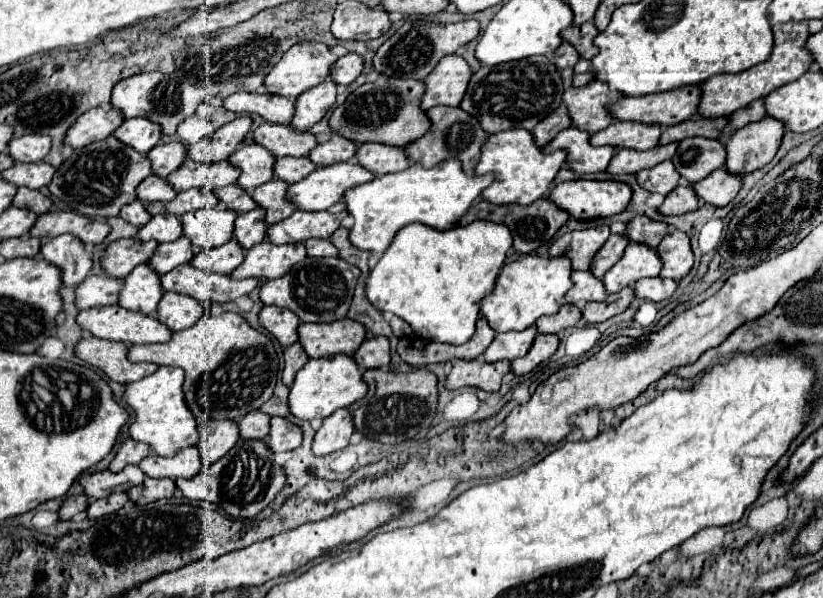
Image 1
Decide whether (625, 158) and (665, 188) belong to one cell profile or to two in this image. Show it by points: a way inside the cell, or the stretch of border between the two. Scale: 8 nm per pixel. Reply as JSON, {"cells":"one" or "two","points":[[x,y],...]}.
{"cells":"two","points":[[637,174],[644,169],[650,169],[650,167],[659,165],[662,161],[672,160]]}

